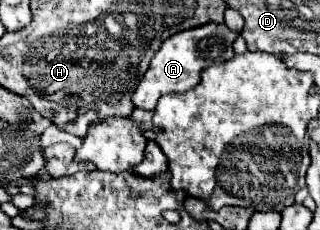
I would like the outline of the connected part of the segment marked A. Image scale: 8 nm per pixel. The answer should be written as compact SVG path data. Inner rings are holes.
M207 23L203 27L195 27L195 29L189 29L189 31L171 35L161 45L161 49L155 53L147 73L141 77L137 89L131 97L133 105L137 109L153 111L159 97L163 97L167 93L185 93L185 91L193 89L199 83L199 71L203 71L203 69L207 69L209 65L215 65L215 63L225 63L233 57L231 43L235 41L235 37L237 37L237 33L229 31L225 23L221 23L221 25Z

